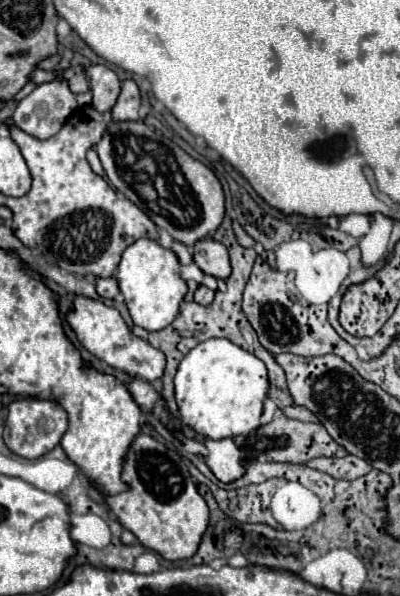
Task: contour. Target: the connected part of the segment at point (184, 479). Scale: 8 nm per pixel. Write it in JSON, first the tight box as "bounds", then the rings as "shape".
{"bounds":[105,433,209,561],"shape":[[[139,433],[125,455],[121,479],[129,489],[125,493],[105,495],[105,503],[117,521],[133,531],[143,547],[159,553],[167,561],[193,557],[209,523],[209,507],[193,485],[187,465],[181,463],[181,455],[173,449],[169,453],[151,435]]]}

